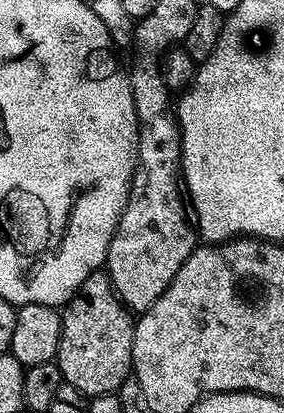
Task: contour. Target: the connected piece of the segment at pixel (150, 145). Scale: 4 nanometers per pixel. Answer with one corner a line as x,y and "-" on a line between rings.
155,65
145,70
133,69
130,77
140,125
140,147
136,153
136,171
132,173
128,203
110,240
106,273
116,295
129,311
143,312
162,296
162,292
166,292
174,276
178,276
178,268
182,268
197,249
198,234
182,201
180,123
174,113
173,95

